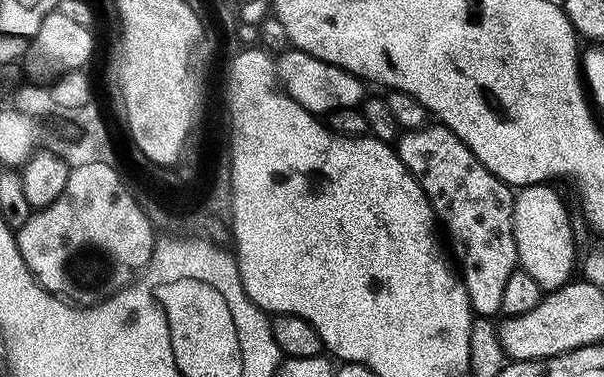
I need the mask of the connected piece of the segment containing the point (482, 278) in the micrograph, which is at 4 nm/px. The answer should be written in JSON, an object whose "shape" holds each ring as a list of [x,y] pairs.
{"shape":[[[442,125],[403,131],[397,139],[399,159],[421,185],[435,210],[436,220],[451,238],[450,250],[459,258],[457,271],[476,316],[495,317],[501,312],[505,284],[517,270],[519,258],[513,241],[515,191],[501,180],[453,133]]]}

